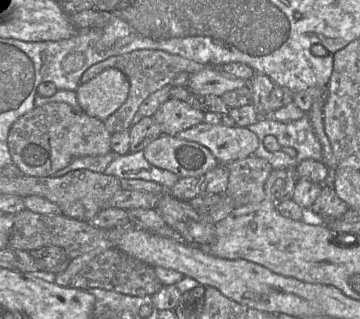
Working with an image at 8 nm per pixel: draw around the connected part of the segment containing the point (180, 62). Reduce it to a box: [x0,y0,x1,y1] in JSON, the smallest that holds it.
[80,50,208,134]

